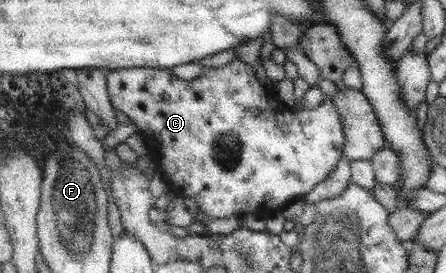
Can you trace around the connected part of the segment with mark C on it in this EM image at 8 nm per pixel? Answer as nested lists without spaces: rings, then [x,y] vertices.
[[[240,58],[232,60],[223,67],[208,68],[207,72],[201,78],[195,80],[185,80],[172,73],[170,69],[162,67],[149,68],[124,68],[111,70],[108,75],[109,90],[115,109],[123,111],[126,115],[138,125],[139,132],[143,137],[152,137],[152,145],[156,145],[156,157],[160,157],[158,163],[159,169],[163,169],[172,183],[184,191],[186,197],[192,198],[200,211],[209,217],[224,219],[224,217],[244,216],[246,213],[253,213],[262,218],[269,216],[272,212],[283,211],[297,199],[302,199],[312,190],[324,183],[338,167],[340,159],[345,155],[347,144],[347,132],[344,129],[343,116],[338,110],[338,105],[330,97],[326,96],[320,107],[316,109],[298,108],[293,109],[288,104],[279,99],[279,96],[268,89],[260,79],[257,69],[254,69],[250,63],[241,61]]]

